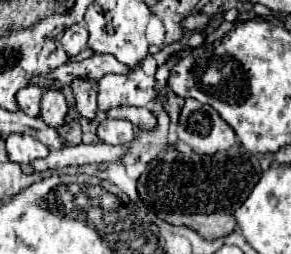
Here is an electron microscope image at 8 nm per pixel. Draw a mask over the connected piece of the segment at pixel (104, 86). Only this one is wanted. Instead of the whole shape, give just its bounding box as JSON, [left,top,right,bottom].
[98,70,162,112]

